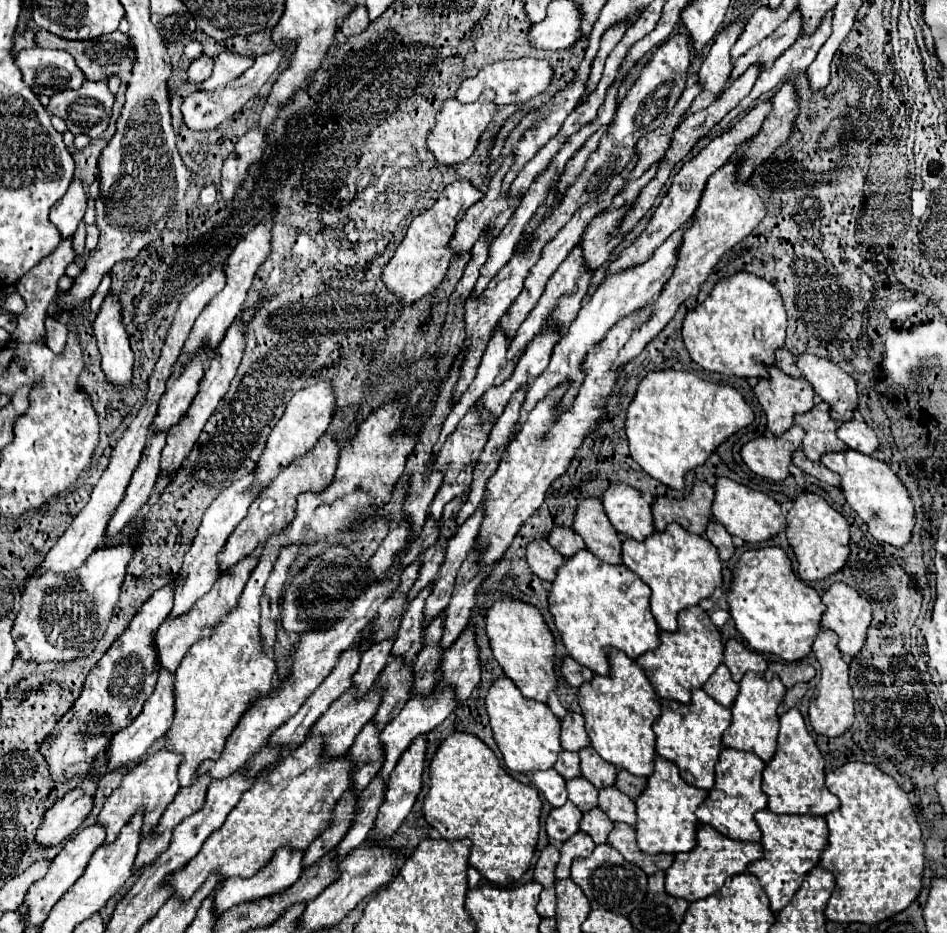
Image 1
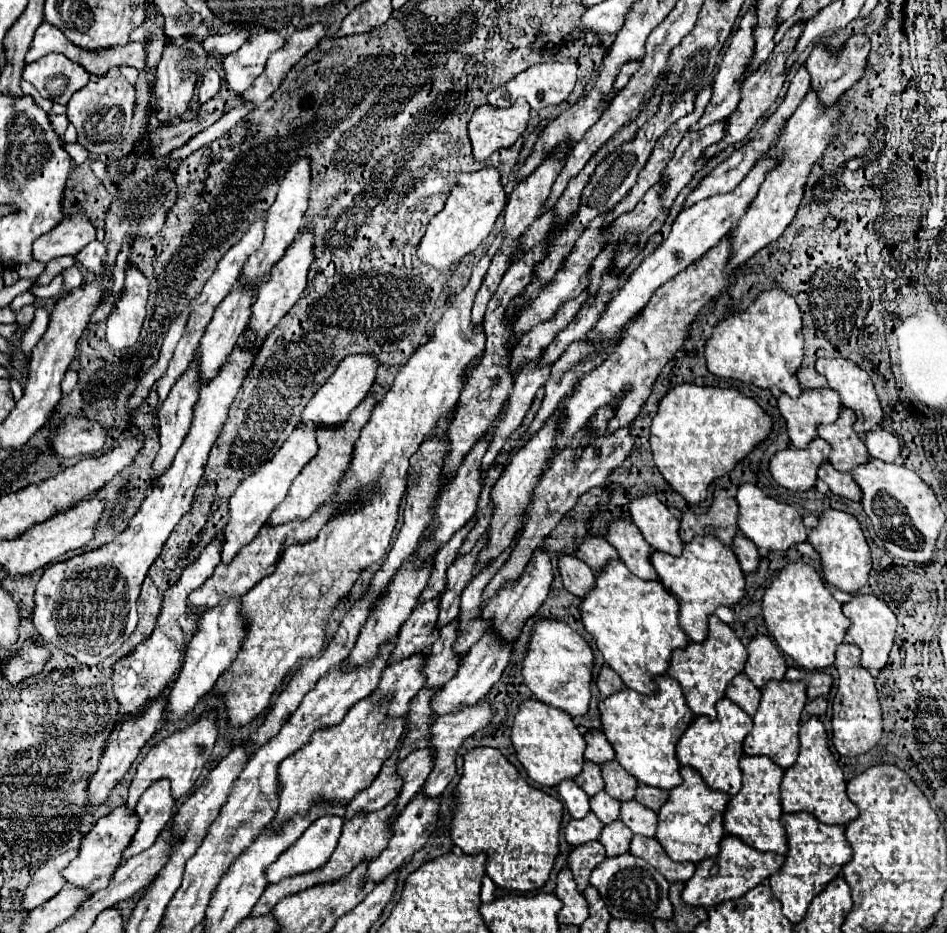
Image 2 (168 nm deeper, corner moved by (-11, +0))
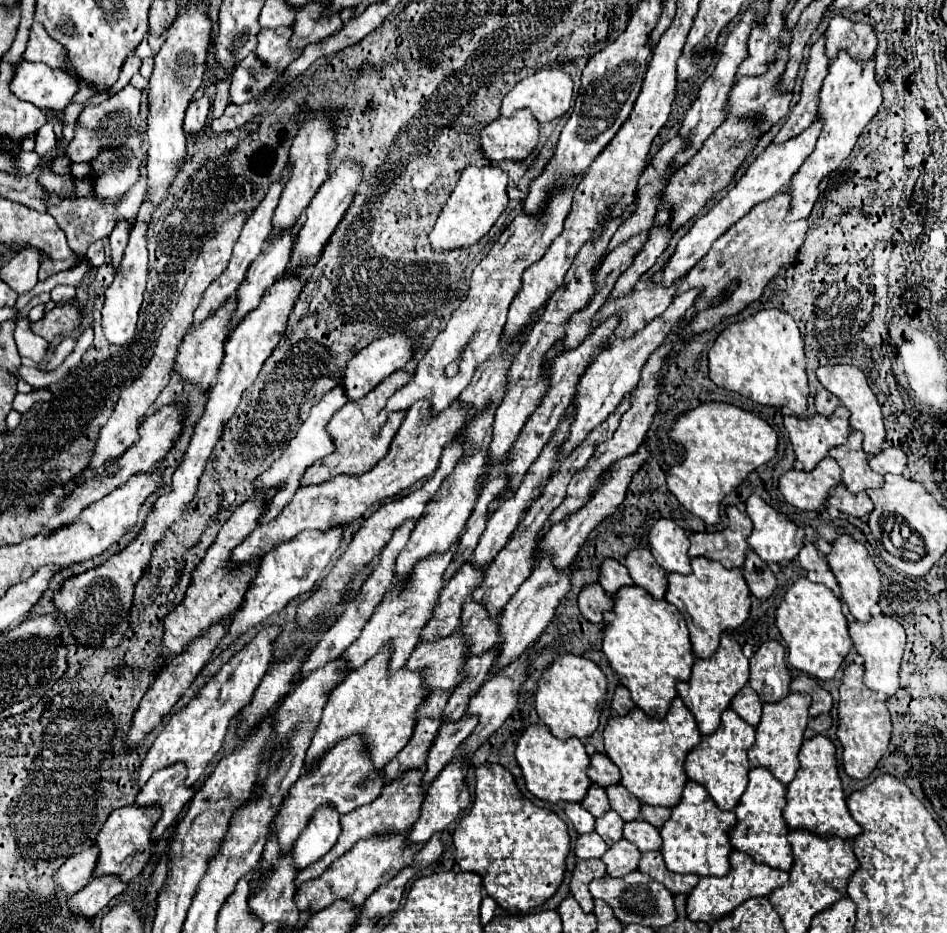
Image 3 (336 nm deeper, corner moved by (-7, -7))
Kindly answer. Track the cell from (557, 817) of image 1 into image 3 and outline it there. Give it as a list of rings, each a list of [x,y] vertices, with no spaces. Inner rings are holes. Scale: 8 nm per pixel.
[[[597,833],[579,835],[579,839],[575,841],[575,855],[581,861],[585,861],[585,859],[601,859],[605,851],[607,851],[607,843],[601,841],[601,837]]]

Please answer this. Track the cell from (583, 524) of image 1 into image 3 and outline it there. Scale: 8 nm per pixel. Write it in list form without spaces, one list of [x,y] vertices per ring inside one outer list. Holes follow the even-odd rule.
[[[635,549],[627,555],[625,567],[629,569],[635,585],[647,589],[653,599],[663,599],[667,589],[667,571],[657,565],[649,549]]]

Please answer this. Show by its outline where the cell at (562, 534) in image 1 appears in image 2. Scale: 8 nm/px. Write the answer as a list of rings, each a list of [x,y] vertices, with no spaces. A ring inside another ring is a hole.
[[[585,536],[583,544],[575,550],[575,556],[589,564],[593,570],[601,570],[609,560],[617,558],[617,550],[603,538]]]

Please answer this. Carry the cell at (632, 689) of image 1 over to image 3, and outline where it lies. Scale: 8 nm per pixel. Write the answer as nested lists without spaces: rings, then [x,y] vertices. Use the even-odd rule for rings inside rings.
[[[677,697],[665,719],[657,721],[647,717],[639,707],[631,709],[625,717],[611,717],[603,731],[605,753],[621,771],[621,785],[635,795],[641,803],[673,807],[681,801],[685,783],[689,781],[683,769],[685,757],[691,749],[701,743],[701,733],[697,729],[693,713]]]

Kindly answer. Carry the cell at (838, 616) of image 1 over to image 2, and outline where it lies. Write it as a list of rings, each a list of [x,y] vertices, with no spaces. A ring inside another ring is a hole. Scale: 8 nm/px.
[[[857,594],[857,596],[853,596],[853,600],[843,604],[843,614],[851,622],[847,634],[861,648],[861,666],[881,670],[889,658],[889,650],[893,646],[893,636],[895,636],[895,628],[897,628],[897,618],[891,612],[891,608],[875,596]]]

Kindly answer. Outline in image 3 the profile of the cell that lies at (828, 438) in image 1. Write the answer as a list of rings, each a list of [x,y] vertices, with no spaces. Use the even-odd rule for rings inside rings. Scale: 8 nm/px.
[[[851,431],[849,443],[845,447],[831,449],[831,457],[843,469],[843,483],[851,493],[861,493],[867,489],[879,489],[885,479],[869,469],[869,459],[863,453],[863,437],[859,431]]]

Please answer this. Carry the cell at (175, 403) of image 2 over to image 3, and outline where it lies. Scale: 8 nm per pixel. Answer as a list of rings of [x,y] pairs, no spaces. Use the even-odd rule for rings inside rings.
[[[237,295],[229,297],[229,301],[225,301],[225,305],[221,305],[221,309],[217,309],[217,313],[211,313],[201,325],[193,325],[187,329],[185,339],[179,347],[179,355],[177,355],[177,365],[175,365],[175,373],[181,375],[181,379],[199,385],[201,389],[209,389],[217,377],[217,369],[225,357],[225,341],[229,339],[229,321],[233,319],[237,307]]]

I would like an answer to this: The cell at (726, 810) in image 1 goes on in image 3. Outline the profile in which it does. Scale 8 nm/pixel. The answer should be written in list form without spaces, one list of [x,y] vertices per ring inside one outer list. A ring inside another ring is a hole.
[[[757,767],[749,771],[749,785],[735,809],[737,825],[731,831],[731,843],[737,851],[743,851],[751,855],[757,863],[765,863],[773,869],[789,871],[793,865],[793,853],[791,845],[787,841],[789,825],[783,819],[783,807],[785,807],[785,795],[787,787],[773,777],[773,773],[765,767]]]

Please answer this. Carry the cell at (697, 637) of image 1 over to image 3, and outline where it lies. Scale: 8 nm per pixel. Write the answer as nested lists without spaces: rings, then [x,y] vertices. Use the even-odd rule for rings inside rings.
[[[723,633],[721,645],[711,659],[695,659],[691,679],[687,683],[677,683],[677,693],[689,711],[695,715],[697,727],[703,735],[711,735],[721,725],[721,713],[729,707],[735,693],[749,679],[749,659],[743,655],[741,645],[729,635]]]

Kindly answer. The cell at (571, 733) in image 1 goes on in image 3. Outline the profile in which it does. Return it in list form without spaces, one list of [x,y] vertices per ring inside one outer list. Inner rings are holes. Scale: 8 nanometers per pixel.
[[[595,753],[595,755],[591,757],[589,779],[591,779],[595,785],[607,789],[607,785],[617,785],[617,783],[621,781],[621,775],[619,775],[617,765],[613,765],[607,755]]]

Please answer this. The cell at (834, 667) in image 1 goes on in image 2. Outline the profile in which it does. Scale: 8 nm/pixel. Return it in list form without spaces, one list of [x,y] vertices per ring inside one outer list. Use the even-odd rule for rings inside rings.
[[[841,644],[835,654],[835,668],[839,670],[837,694],[833,700],[833,746],[843,756],[857,756],[871,750],[881,738],[881,708],[875,690],[875,678],[859,664],[861,650],[855,644]]]

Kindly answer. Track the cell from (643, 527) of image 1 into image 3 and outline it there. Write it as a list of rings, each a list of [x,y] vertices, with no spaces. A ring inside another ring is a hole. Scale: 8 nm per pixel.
[[[659,519],[649,533],[651,553],[657,563],[669,573],[691,573],[687,533],[671,519]]]

